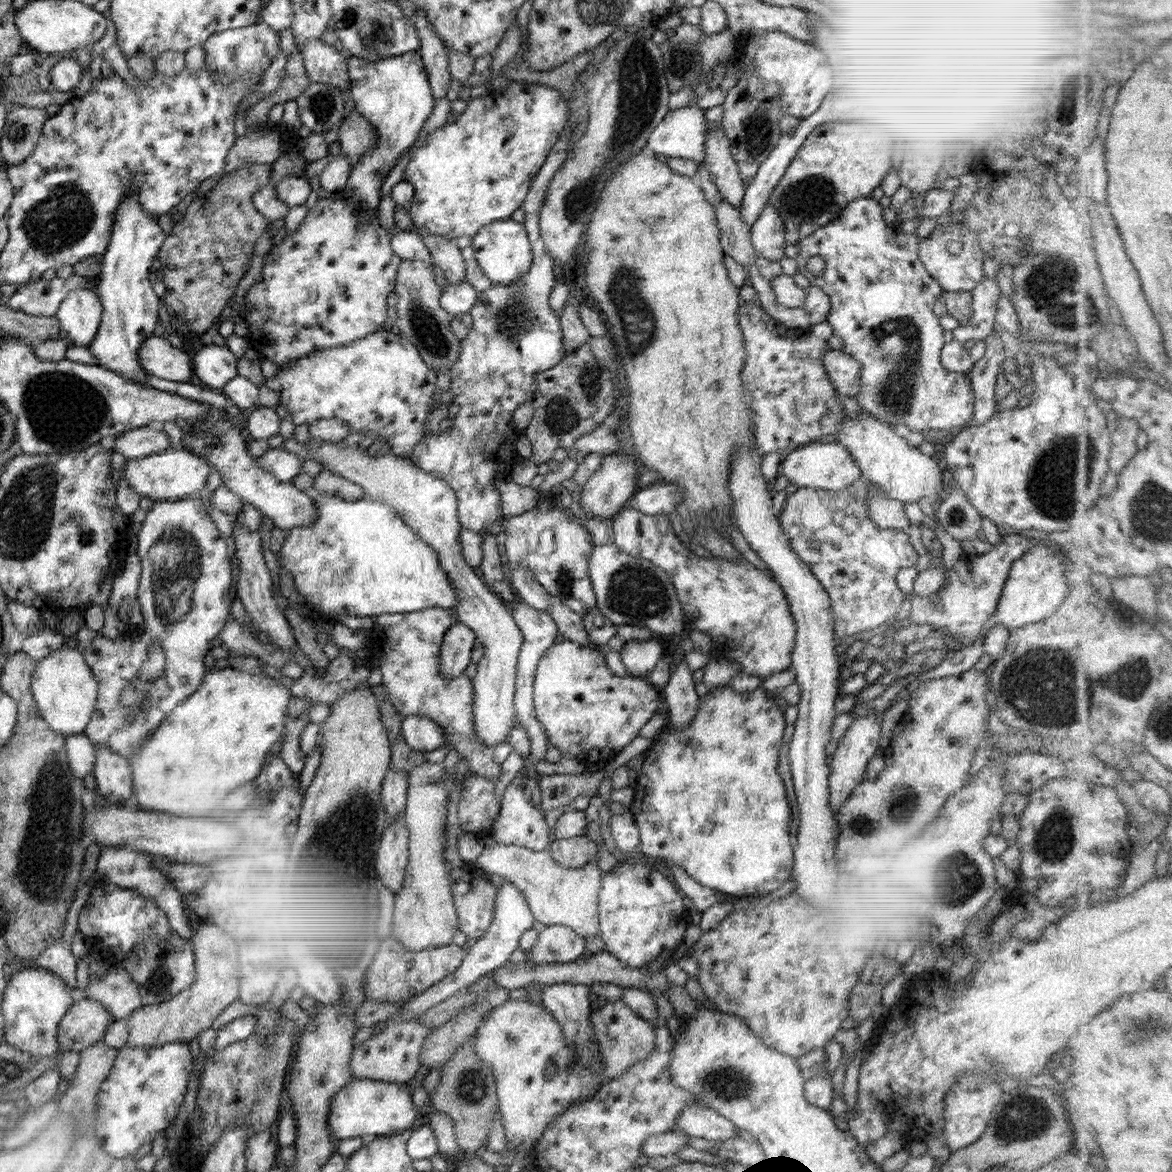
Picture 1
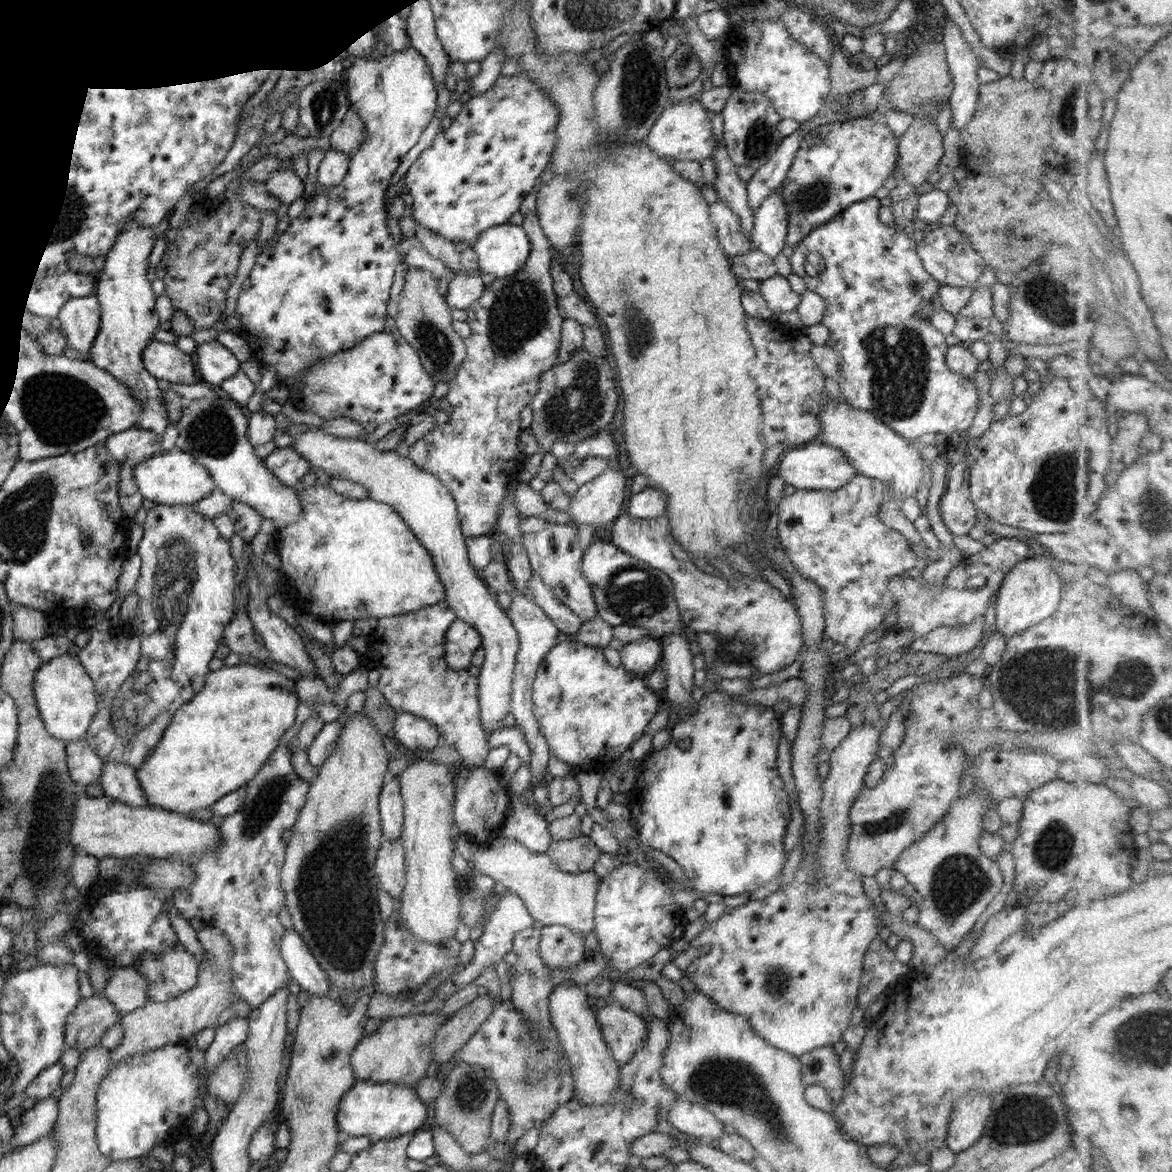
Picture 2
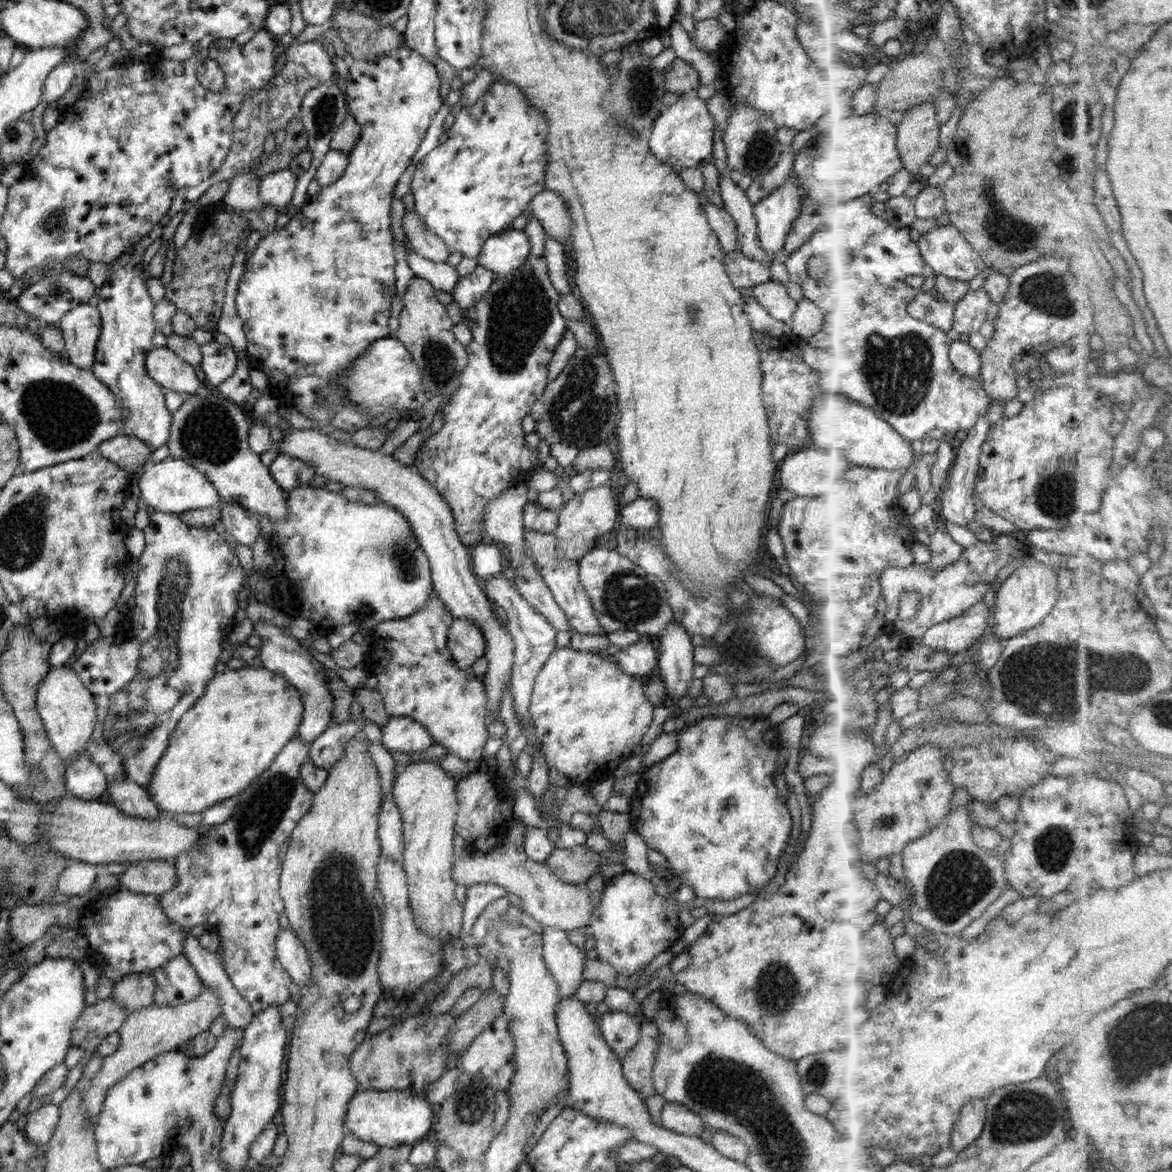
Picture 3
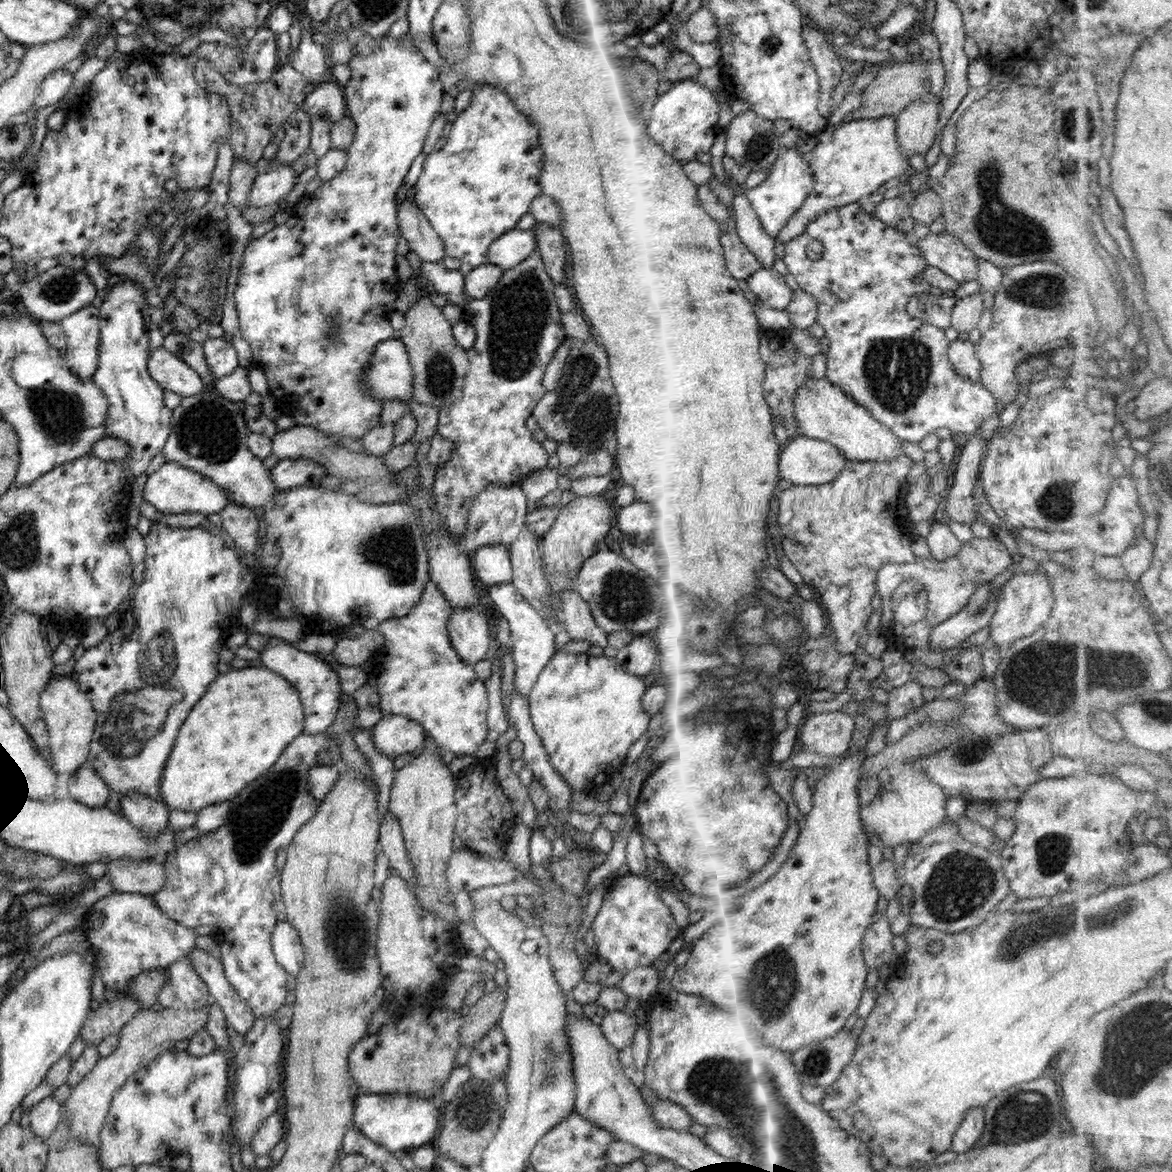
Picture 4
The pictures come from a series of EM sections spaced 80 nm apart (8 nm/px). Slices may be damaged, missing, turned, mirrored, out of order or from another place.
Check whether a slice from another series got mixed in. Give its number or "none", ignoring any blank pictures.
none

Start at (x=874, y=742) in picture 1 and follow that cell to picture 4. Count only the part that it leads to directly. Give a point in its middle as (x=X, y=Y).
(x=789, y=955)

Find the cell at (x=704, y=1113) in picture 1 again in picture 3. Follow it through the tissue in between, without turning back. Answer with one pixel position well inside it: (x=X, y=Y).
(x=676, y=1118)

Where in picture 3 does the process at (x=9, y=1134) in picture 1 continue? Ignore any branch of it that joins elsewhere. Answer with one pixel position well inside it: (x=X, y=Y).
(x=40, y=1125)

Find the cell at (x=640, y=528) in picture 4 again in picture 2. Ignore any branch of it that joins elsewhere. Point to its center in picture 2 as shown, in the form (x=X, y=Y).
(x=650, y=503)

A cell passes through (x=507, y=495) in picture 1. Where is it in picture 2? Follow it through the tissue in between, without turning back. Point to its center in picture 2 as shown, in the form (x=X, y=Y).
(x=530, y=504)

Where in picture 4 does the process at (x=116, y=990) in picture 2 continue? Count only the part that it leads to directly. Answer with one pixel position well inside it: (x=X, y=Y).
(x=146, y=987)

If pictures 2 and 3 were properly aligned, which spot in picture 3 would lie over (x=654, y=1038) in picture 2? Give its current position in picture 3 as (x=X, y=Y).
(x=654, y=1043)

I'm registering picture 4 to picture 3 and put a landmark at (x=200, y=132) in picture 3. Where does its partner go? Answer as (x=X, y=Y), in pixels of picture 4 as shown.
(x=201, y=133)

